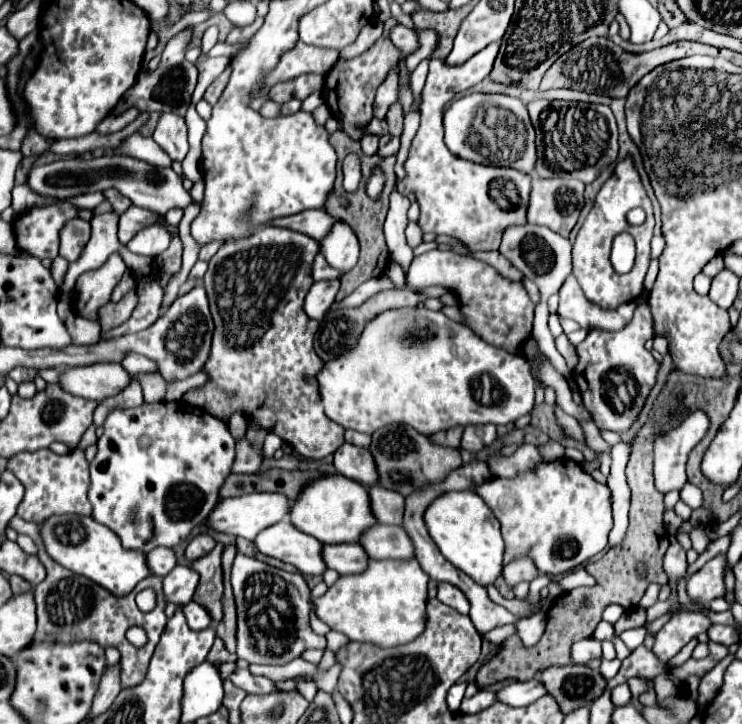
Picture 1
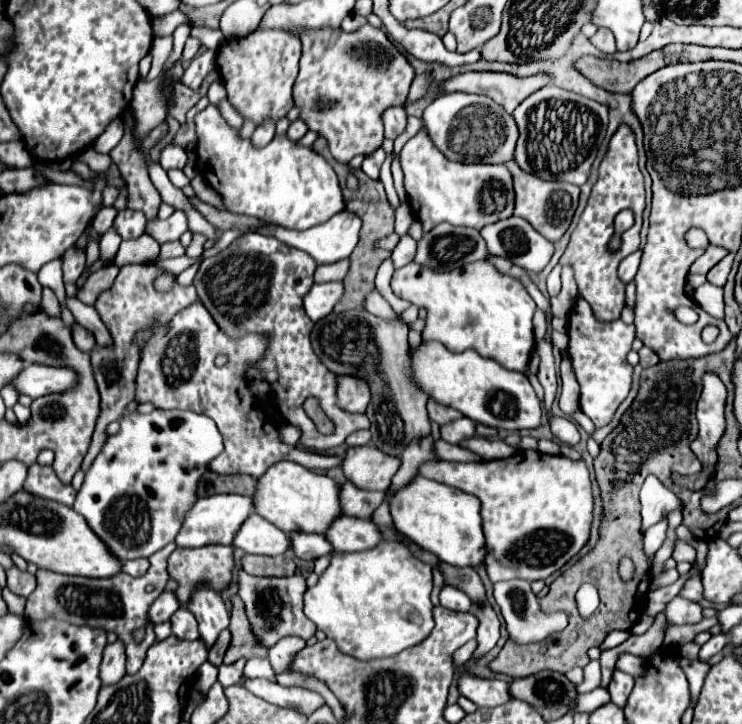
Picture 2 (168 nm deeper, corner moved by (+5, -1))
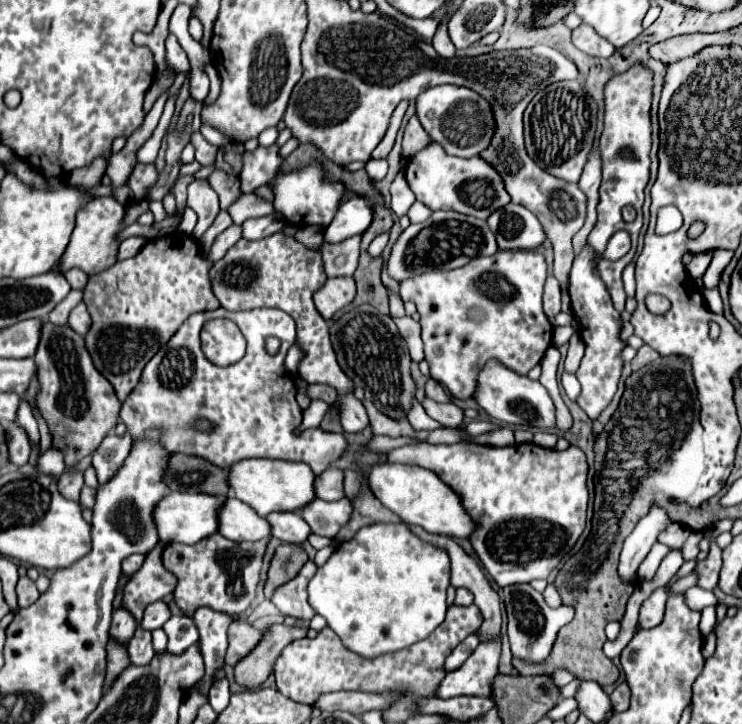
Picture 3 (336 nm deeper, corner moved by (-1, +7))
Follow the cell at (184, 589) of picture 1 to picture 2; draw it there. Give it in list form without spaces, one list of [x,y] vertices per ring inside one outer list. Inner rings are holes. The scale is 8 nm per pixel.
[[[165,590],[165,592],[153,602],[153,606],[151,606],[151,610],[149,610],[149,618],[151,618],[155,624],[159,624],[159,622],[163,622],[163,620],[169,620],[171,614],[173,614],[179,606],[181,606],[181,602],[177,600],[177,594],[175,594],[173,590]]]

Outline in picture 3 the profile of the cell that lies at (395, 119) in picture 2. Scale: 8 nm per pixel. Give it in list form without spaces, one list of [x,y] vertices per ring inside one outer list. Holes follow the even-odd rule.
[[[411,116],[409,124],[405,128],[405,134],[403,134],[403,156],[411,158],[411,156],[415,156],[415,152],[421,152],[423,148],[427,148],[427,144],[431,144],[429,134],[419,124],[419,118]]]

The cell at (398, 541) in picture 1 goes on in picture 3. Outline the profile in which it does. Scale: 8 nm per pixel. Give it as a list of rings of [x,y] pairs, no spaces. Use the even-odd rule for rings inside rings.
[[[315,498],[307,508],[301,508],[301,518],[309,524],[311,532],[333,538],[341,526],[347,524],[351,516],[351,502],[347,498],[341,498],[337,502],[325,502]]]

